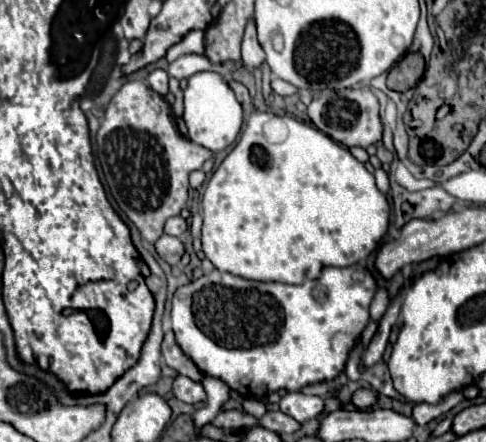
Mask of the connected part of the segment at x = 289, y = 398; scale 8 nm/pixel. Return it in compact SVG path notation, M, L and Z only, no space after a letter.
M285 393L279 401L279 407L285 415L303 423L307 419L317 417L323 411L323 399L305 393Z

